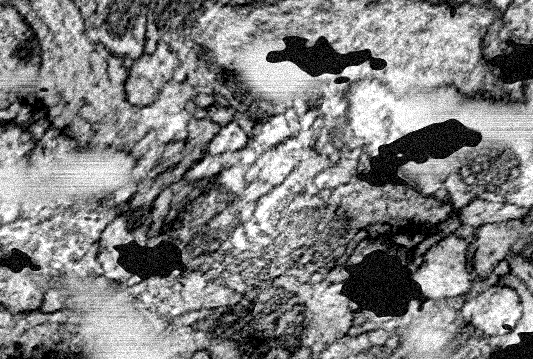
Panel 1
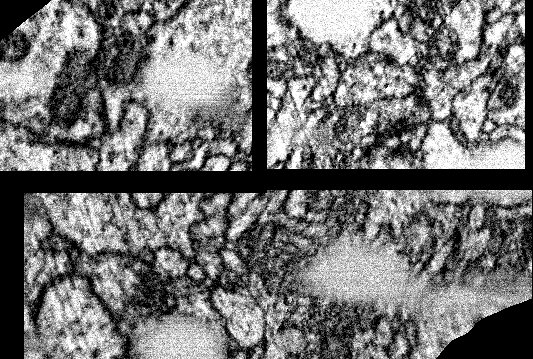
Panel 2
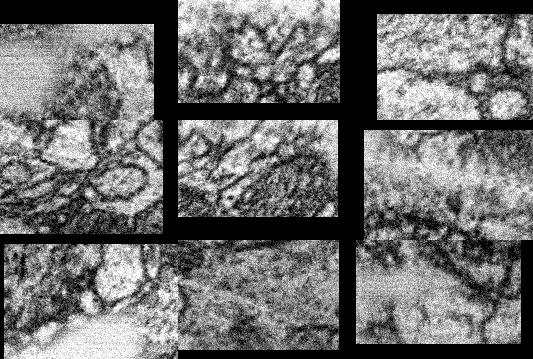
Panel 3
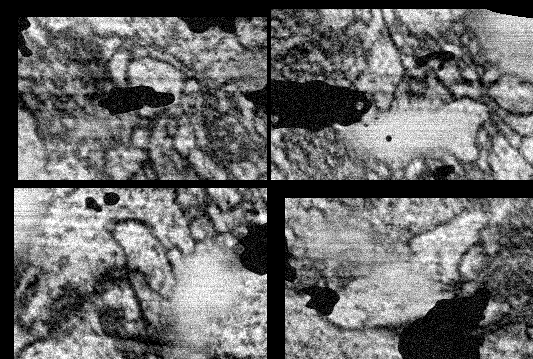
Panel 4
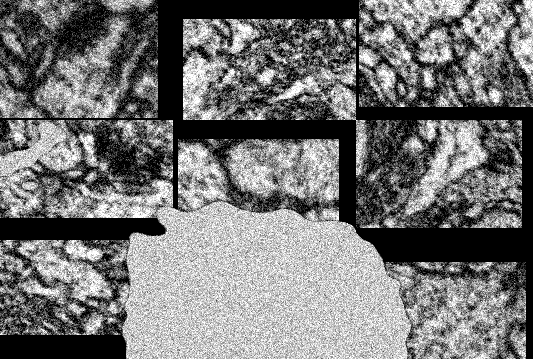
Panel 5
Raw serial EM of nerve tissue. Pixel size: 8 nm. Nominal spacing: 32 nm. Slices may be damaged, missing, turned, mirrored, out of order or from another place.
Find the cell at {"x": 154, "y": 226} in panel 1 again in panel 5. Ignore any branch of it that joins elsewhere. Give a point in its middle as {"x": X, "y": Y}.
{"x": 386, "y": 75}

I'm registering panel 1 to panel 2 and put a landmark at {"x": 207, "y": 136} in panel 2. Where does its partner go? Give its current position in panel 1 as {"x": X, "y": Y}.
{"x": 232, "y": 104}

